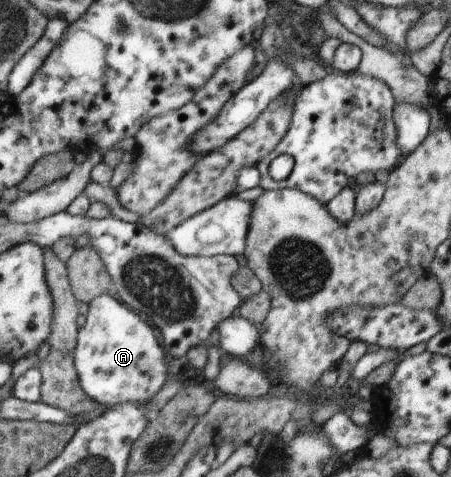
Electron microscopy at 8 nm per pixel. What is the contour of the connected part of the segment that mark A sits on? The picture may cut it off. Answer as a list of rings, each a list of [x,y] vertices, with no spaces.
[[[110,294],[100,295],[89,304],[85,323],[79,328],[75,367],[88,397],[110,407],[152,398],[168,374],[166,356],[150,326]]]

